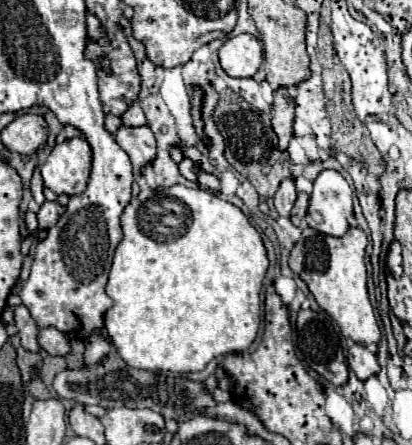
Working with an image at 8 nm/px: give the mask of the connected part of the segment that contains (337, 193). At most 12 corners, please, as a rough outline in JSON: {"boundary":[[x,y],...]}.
{"boundary":[[336,170],[314,180],[306,222],[342,236],[352,188]]}

